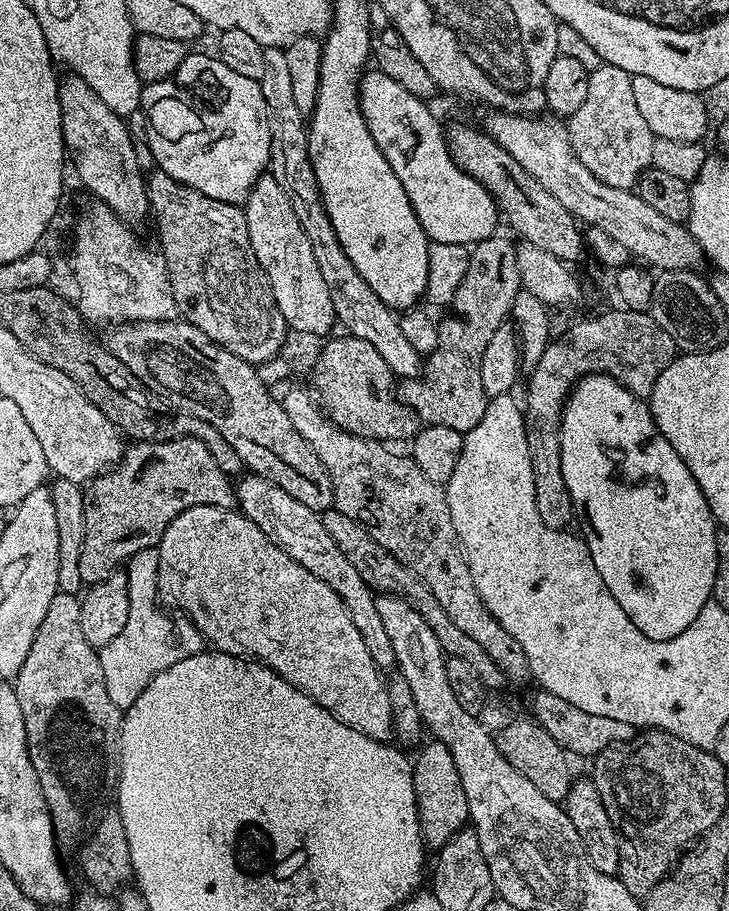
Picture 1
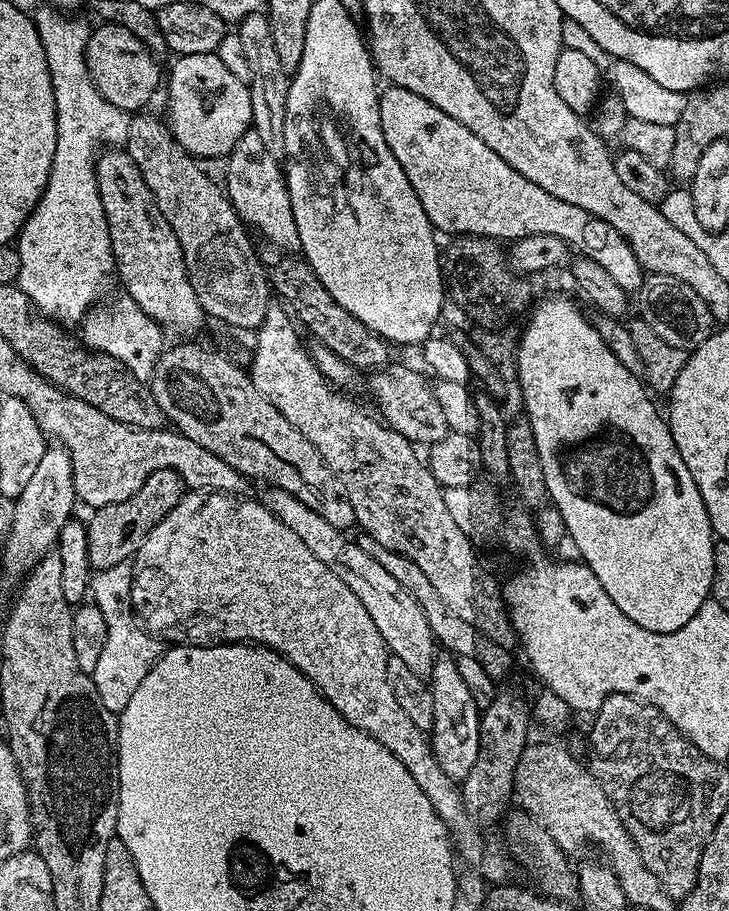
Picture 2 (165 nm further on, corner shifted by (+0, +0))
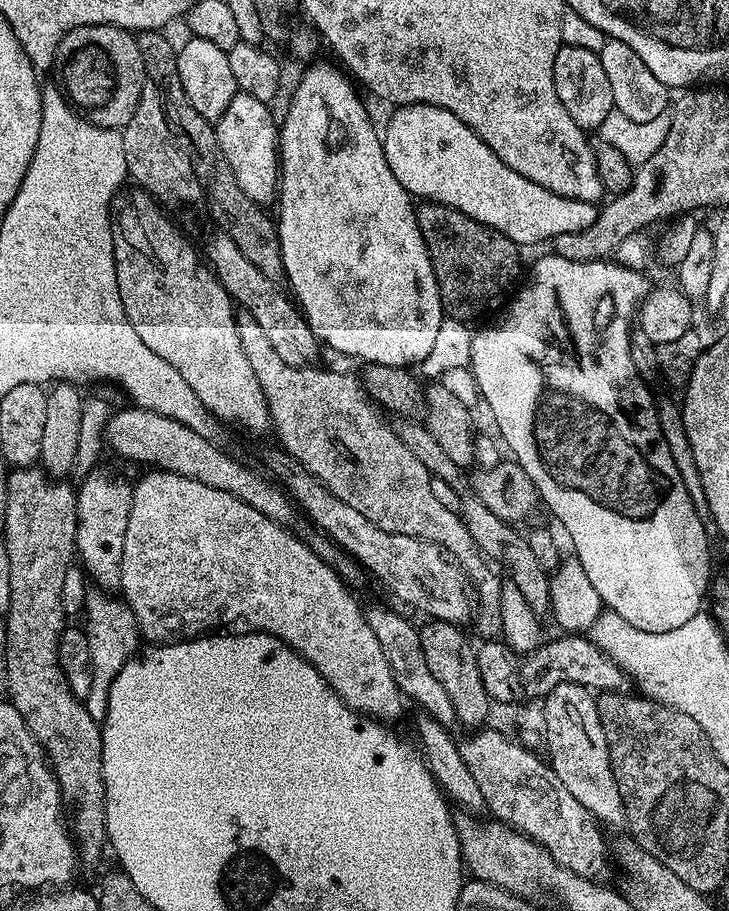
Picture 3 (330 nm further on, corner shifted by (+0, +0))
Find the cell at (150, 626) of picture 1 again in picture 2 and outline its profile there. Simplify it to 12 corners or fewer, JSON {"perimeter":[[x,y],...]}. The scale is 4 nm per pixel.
{"perimeter":[[128,560],[92,573],[106,647],[90,675],[126,710],[162,655],[132,607]]}

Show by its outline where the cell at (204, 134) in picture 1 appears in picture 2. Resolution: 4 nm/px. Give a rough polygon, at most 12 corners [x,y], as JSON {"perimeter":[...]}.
{"perimeter":[[186,54],[167,73],[174,139],[227,157],[252,128],[248,85],[222,58]]}

